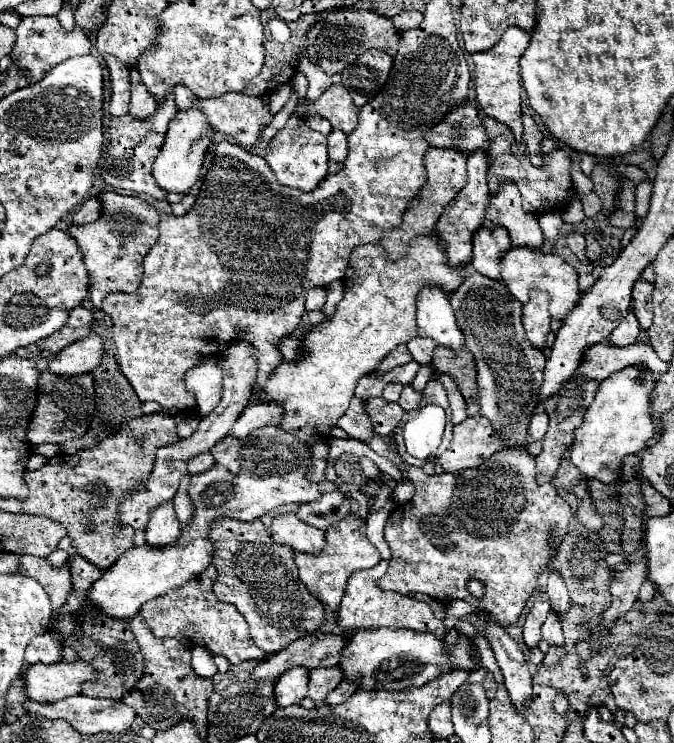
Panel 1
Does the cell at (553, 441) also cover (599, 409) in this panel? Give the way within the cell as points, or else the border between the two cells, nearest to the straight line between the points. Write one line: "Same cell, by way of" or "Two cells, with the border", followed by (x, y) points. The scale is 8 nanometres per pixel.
Two cells, with the border (570, 449), (573, 444), (573, 431), (582, 424), (584, 414), (588, 406), (594, 401), (601, 383)

